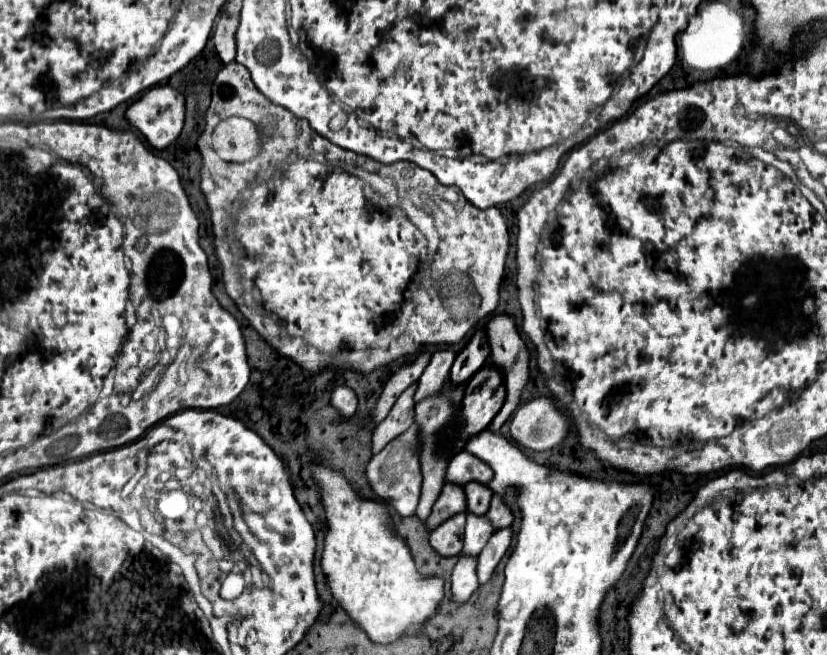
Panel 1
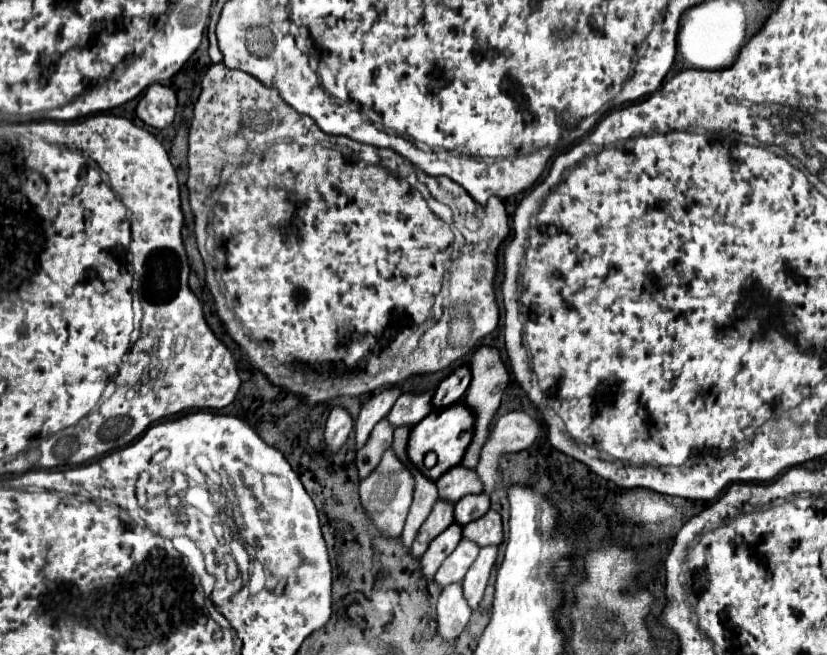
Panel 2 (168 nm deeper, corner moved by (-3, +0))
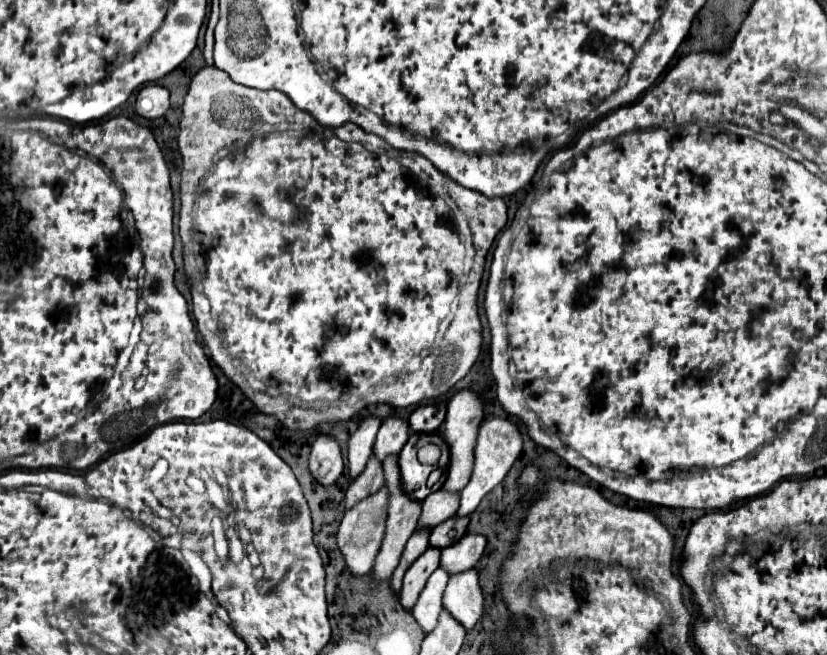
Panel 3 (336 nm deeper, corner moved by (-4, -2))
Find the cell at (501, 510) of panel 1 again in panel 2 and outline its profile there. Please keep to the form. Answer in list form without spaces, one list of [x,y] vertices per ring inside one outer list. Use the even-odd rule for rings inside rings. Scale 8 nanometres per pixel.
[[[489,510],[485,516],[463,526],[463,538],[483,546],[499,546],[503,542],[501,516],[495,510]]]

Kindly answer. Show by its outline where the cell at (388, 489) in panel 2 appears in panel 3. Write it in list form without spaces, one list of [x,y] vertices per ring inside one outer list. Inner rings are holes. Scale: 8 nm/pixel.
[[[382,486],[376,494],[370,494],[366,498],[362,498],[356,506],[352,506],[340,524],[338,530],[338,546],[344,554],[346,566],[352,574],[360,576],[360,574],[368,574],[376,562],[376,556],[380,552],[382,540],[384,540],[384,532],[386,532],[386,520],[388,520],[388,488]]]

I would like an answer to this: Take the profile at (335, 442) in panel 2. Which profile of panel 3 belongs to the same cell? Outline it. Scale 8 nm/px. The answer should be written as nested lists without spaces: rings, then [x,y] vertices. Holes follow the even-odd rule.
[[[328,434],[318,436],[310,454],[310,472],[314,474],[314,478],[320,484],[328,486],[342,474],[342,470],[344,470],[344,462],[338,440]]]

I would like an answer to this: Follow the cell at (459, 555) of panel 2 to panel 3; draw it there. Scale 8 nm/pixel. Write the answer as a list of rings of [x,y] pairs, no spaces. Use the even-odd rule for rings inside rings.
[[[438,568],[430,578],[426,588],[422,590],[418,602],[412,608],[412,614],[416,616],[416,622],[420,624],[420,628],[428,634],[430,630],[434,630],[436,622],[438,622],[438,614],[442,610],[442,596],[444,596],[444,588],[448,586],[450,580],[450,572],[446,568]]]

